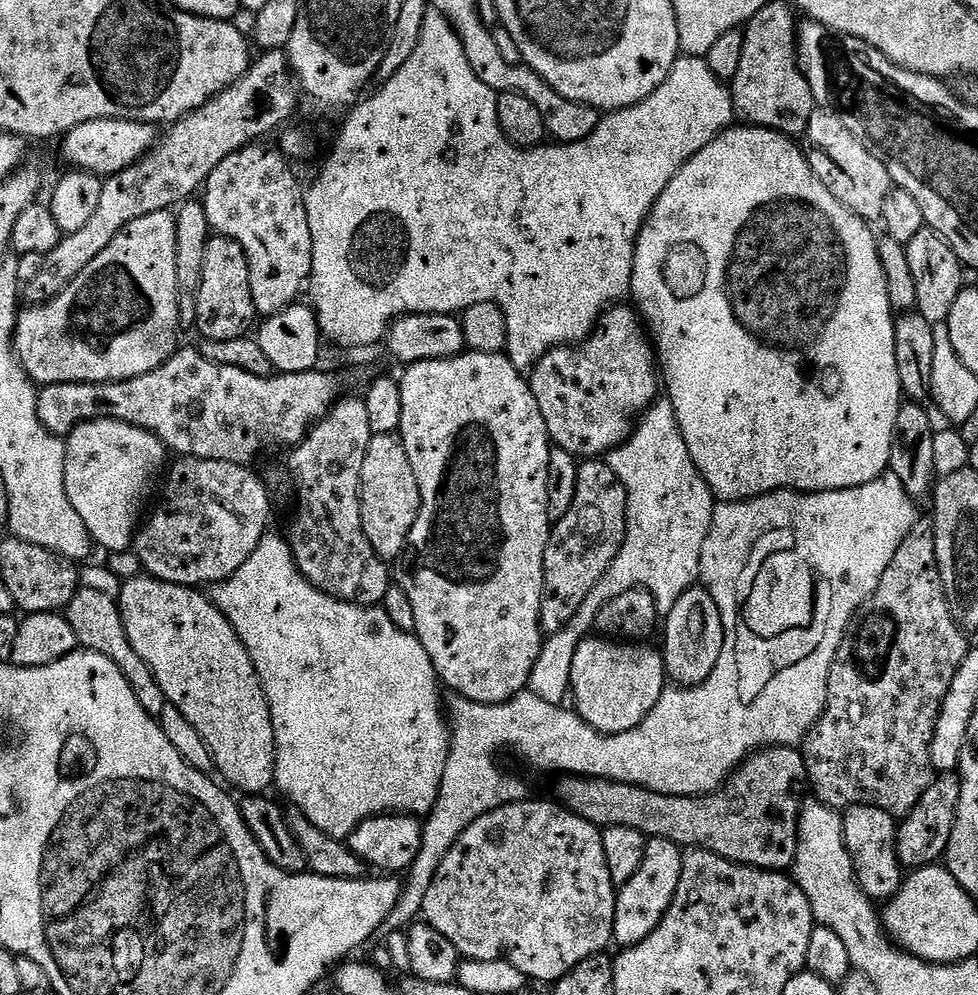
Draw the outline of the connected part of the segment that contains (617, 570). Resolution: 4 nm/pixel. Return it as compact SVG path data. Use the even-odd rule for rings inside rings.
M667 398L657 399L656 403L639 417L632 435L620 447L607 453L606 463L612 473L620 479L620 485L628 491L628 525L624 544L620 547L620 553L614 558L614 562L606 570L604 577L598 582L598 586L594 586L594 590L586 594L586 602L578 606L578 614L574 614L574 618L570 618L570 622L566 622L562 630L551 633L543 641L534 673L534 684L537 684L535 685L537 689L571 689L574 654L581 642L589 639L590 633L595 629L596 619L602 606L606 606L610 598L616 598L626 590L643 588L654 598L657 613L667 618L670 610L674 610L674 602L678 602L680 595L693 588L700 580L702 546L706 542L706 534L710 530L716 504L708 483L700 476L700 471L696 469L690 458L690 450L680 433L671 402Z

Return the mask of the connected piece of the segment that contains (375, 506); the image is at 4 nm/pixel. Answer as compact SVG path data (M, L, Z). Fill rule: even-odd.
M373 435L370 446L366 450L366 458L362 462L362 478L360 479L360 513L362 514L362 530L370 542L370 546L385 562L396 562L408 546L408 535L418 518L420 509L420 487L418 478L414 478L414 466L410 466L410 458L404 449L399 435Z

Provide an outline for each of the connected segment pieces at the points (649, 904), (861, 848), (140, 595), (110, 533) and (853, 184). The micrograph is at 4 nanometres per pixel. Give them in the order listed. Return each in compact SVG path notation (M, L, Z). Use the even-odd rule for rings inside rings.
M651 837L646 846L646 858L638 866L638 874L630 882L619 885L614 910L614 940L621 949L641 944L659 926L674 894L678 890L678 878L682 878L681 845L666 838Z
M861 807L858 815L860 820L849 819L844 829L844 841L852 855L852 871L869 900L887 902L896 895L902 883L902 865L896 853L898 824L886 810Z
M139 574L133 580L125 579L120 589L118 603L120 606L120 617L124 623L123 639L128 640L130 647L136 651L136 656L145 664L147 671L156 679L156 685L160 687L160 695L167 703L173 704L182 714L182 718L186 718L186 722L190 722L190 726L194 726L194 730L198 730L198 734L206 742L206 746L212 755L212 762L215 771L224 775L223 783L225 785L233 784L240 791L240 794L264 794L273 787L276 779L276 731L274 730L274 722L270 718L270 706L268 699L264 697L264 687L260 684L258 674L254 670L254 662L250 658L250 654L246 650L246 646L238 638L238 634L234 630L234 626L220 612L220 609L212 603L211 599L203 591L195 588L187 588L181 584L171 584L165 580L157 580L147 574Z
M91 420L68 433L64 446L64 477L66 478L66 494L70 498L70 506L78 510L78 518L86 526L93 541L100 544L108 552L124 552L133 547L140 520L140 507L144 504L144 495L156 476L160 467L163 469L166 449L160 439L138 426L130 426L117 420Z
M817 110L810 118L810 126L806 126L802 137L802 151L810 170L858 218L869 222L879 221L882 214L882 205L886 202L886 194L894 185L886 166L850 130L846 130L842 118L838 118L833 112Z

